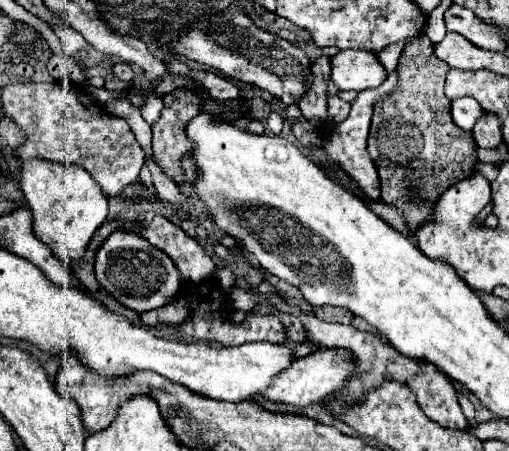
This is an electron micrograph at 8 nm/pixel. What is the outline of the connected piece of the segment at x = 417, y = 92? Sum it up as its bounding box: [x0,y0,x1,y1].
[369,36,479,230]

